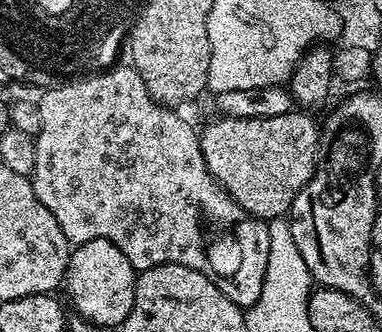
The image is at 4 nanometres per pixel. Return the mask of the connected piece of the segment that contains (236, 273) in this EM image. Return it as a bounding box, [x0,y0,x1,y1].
[28,64,270,307]

